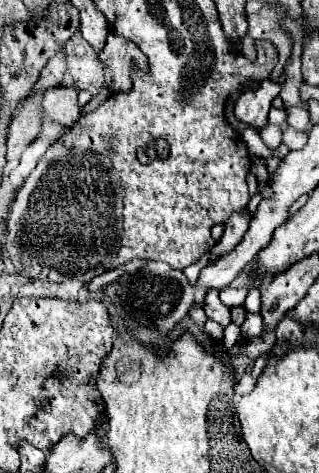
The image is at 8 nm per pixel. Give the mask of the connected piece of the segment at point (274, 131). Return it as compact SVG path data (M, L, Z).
M269 123L265 129L261 129L261 139L265 141L267 147L277 149L281 145L281 127Z

